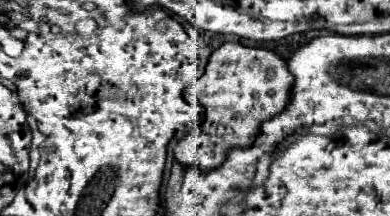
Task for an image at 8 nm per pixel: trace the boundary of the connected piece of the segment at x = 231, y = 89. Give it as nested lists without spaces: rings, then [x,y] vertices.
[[[224,43],[210,55],[202,77],[204,89],[208,89],[208,117],[204,119],[204,129],[180,139],[174,147],[174,157],[184,167],[212,171],[226,161],[230,149],[250,147],[260,133],[260,125],[286,109],[294,75],[288,71],[286,61],[274,51]]]

